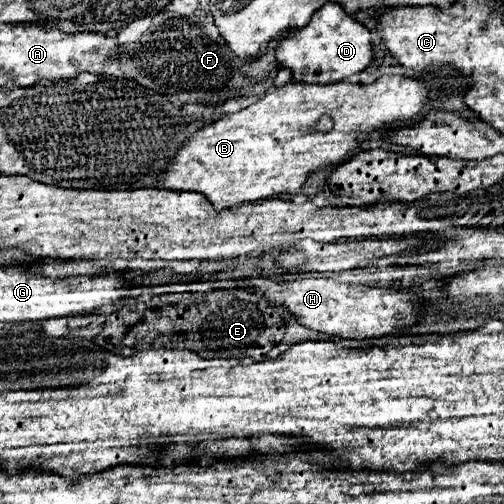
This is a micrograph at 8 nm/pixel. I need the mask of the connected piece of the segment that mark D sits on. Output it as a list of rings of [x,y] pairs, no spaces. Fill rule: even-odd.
[[[329,2],[319,8],[303,28],[289,30],[283,36],[275,48],[275,58],[283,68],[291,70],[295,82],[331,84],[359,74],[371,64],[373,52],[369,40],[371,34],[363,24],[353,20],[339,4]]]

